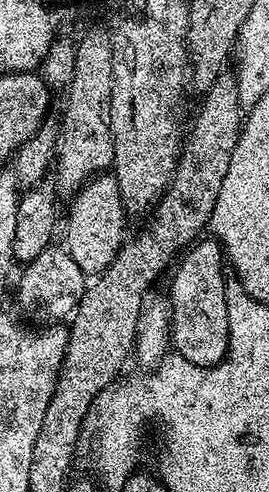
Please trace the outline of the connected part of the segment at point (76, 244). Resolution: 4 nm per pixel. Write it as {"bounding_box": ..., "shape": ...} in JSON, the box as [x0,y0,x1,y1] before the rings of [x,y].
{"bounding_box":[66,175,126,275],"shape":[[[100,175],[71,198],[72,210],[68,213],[68,243],[66,250],[78,263],[85,275],[99,275],[115,259],[126,241],[124,219],[126,212],[120,201],[118,183],[112,175]]]}

